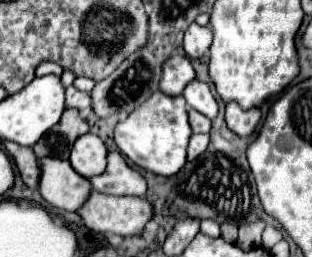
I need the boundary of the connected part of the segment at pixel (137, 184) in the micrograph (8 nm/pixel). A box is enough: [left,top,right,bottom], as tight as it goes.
[91,152,147,196]

